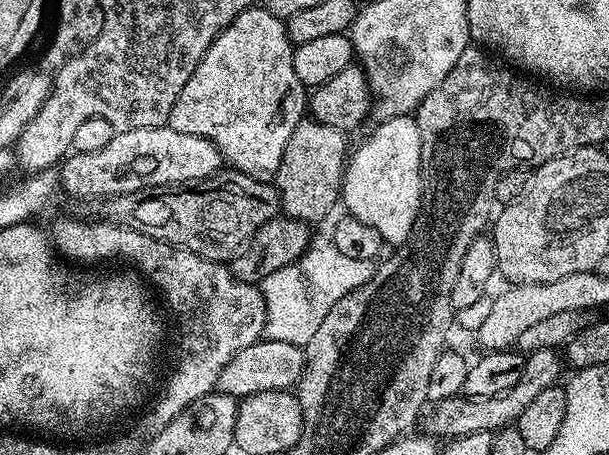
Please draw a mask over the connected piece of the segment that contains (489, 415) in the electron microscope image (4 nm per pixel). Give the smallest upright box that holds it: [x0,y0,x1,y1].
[436,349,563,439]

